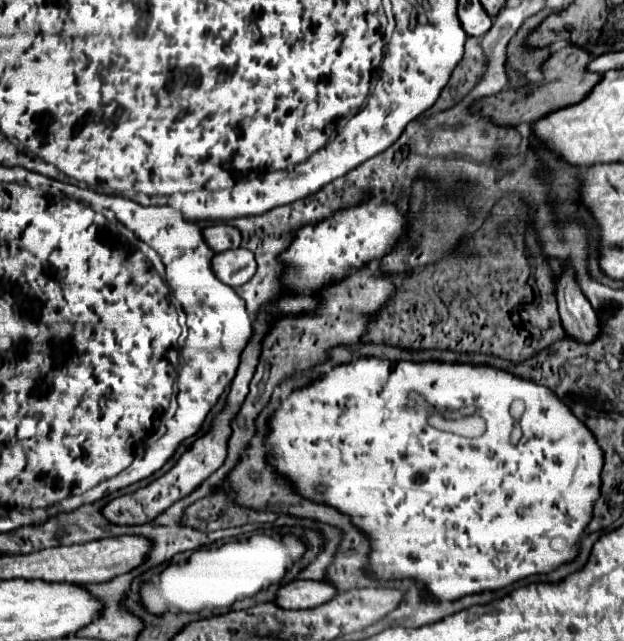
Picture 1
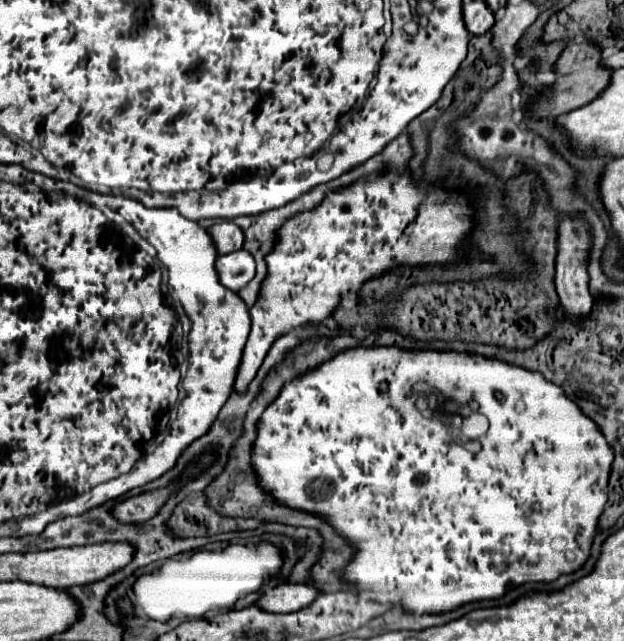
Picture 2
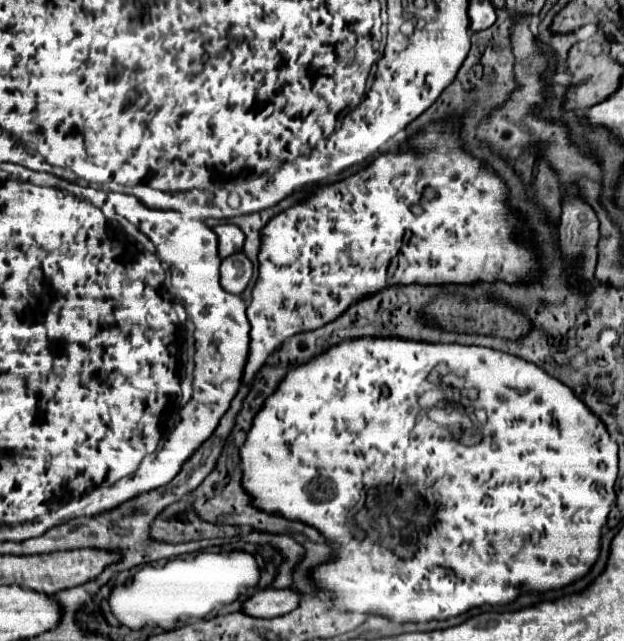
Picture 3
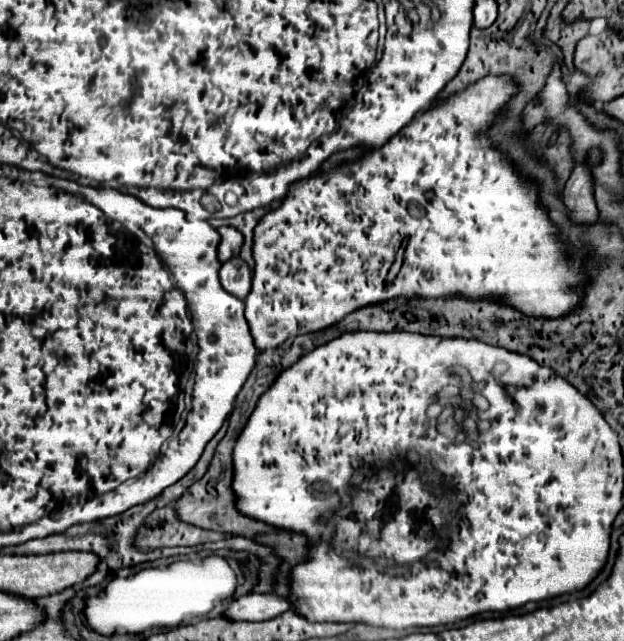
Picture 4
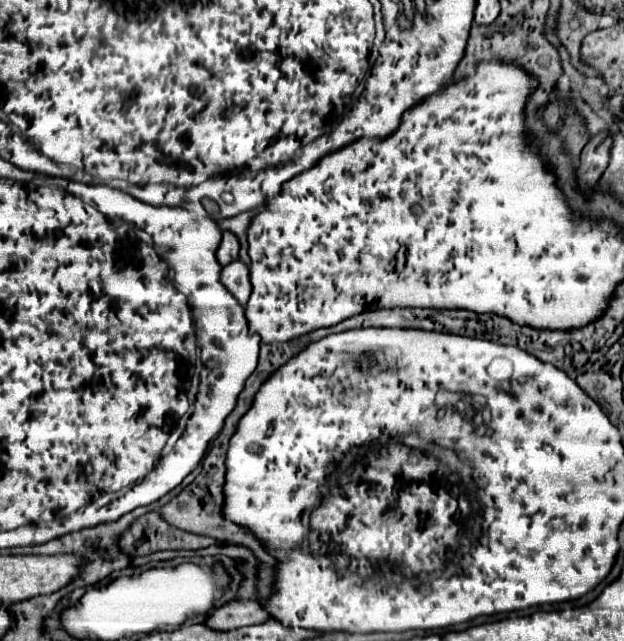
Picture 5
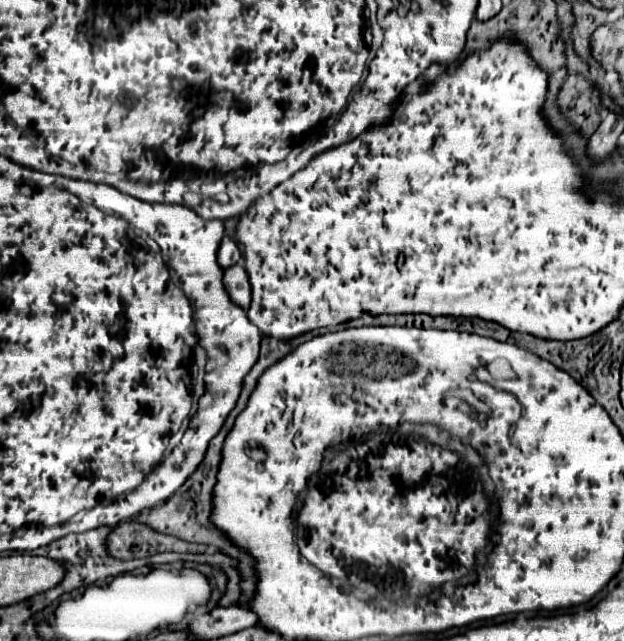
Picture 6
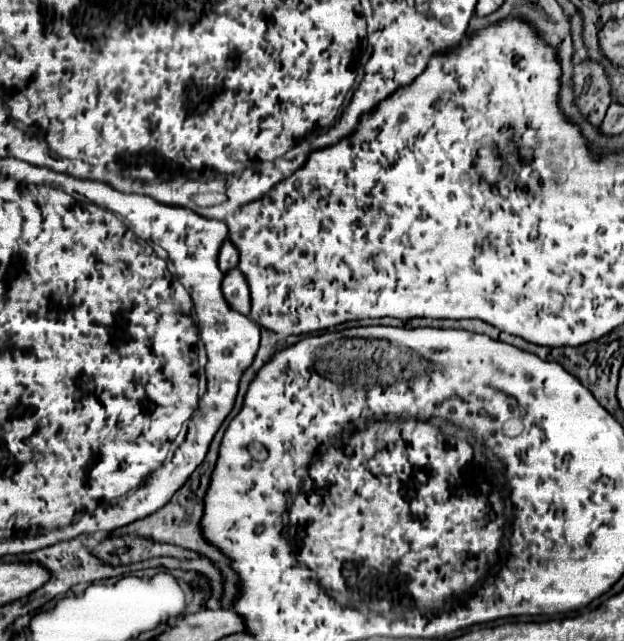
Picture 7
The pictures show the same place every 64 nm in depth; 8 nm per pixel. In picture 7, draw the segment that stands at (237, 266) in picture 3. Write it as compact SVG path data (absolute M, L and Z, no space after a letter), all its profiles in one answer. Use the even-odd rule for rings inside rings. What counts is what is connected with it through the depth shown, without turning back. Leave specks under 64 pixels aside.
M238 268L230 270L222 280L222 294L232 310L250 316L250 292L244 276Z

